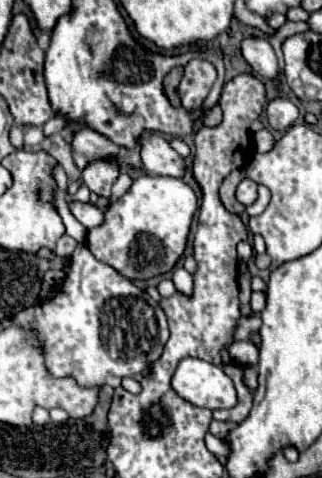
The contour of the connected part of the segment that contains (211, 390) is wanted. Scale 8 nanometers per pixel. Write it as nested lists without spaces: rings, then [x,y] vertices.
[[[199,358],[181,360],[171,378],[171,386],[177,396],[193,406],[217,410],[233,408],[237,404],[235,386],[223,368]]]

